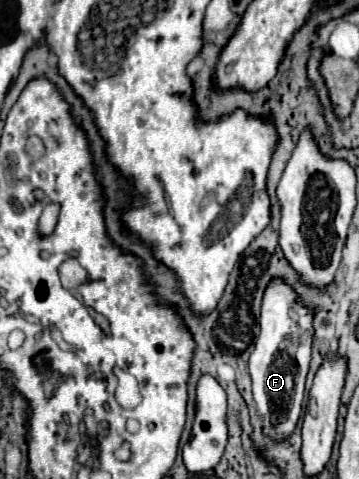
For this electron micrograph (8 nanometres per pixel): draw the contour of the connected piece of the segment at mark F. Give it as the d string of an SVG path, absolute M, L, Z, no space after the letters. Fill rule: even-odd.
M274 277L262 299L260 315L260 335L256 347L250 355L250 375L252 393L258 405L258 413L264 417L264 431L272 439L288 437L300 419L304 381L310 365L310 345L312 345L312 311L298 303L296 291L280 277Z

